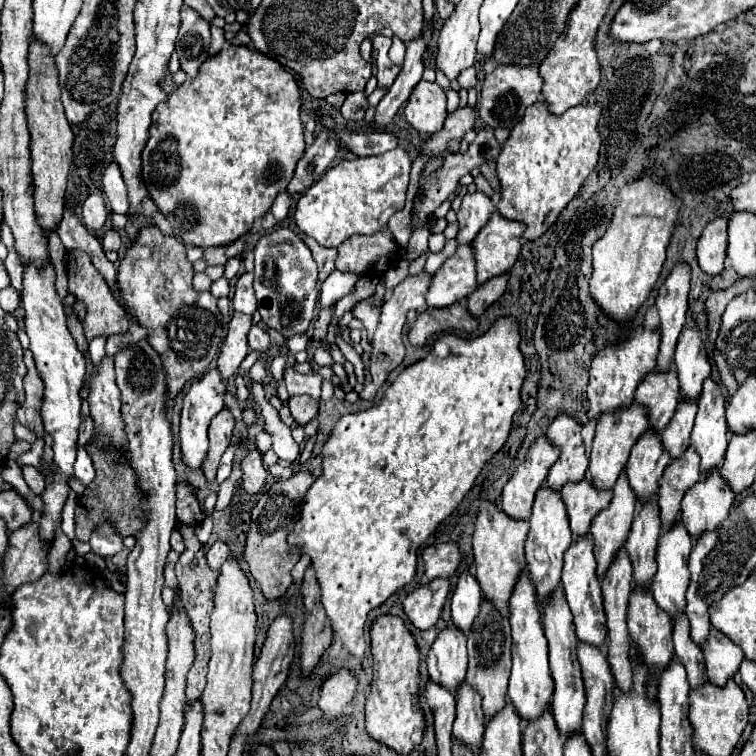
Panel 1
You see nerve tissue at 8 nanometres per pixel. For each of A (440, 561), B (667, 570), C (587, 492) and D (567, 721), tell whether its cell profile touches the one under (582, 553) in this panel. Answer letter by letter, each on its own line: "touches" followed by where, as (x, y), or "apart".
A: apart
B: apart
C: touches (582, 536)
D: touches (571, 614)

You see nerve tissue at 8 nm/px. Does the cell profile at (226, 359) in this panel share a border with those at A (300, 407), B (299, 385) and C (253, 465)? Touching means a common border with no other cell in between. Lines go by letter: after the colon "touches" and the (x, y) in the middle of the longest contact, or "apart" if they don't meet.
A: apart
B: apart
C: apart

